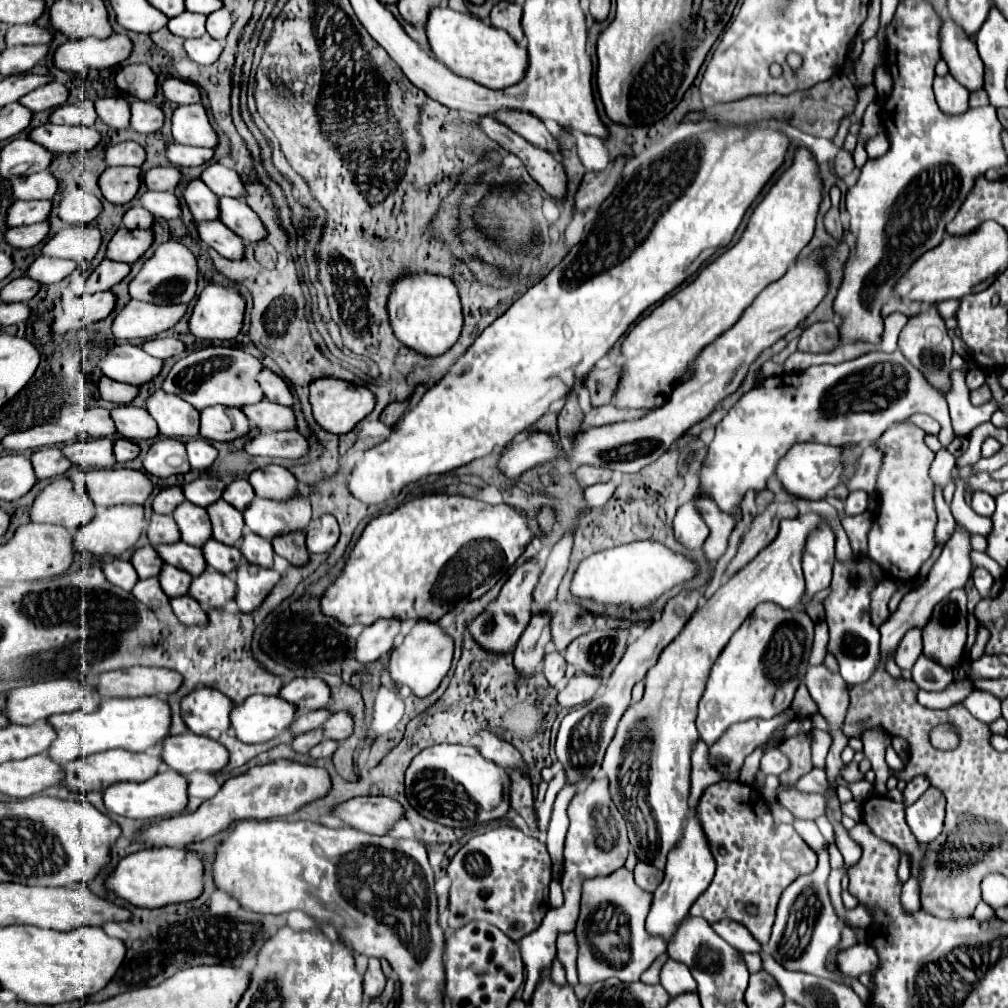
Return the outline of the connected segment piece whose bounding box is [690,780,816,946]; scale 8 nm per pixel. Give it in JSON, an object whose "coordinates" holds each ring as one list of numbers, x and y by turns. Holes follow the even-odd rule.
{"coordinates":[[720,780,702,792,696,804,696,818,716,860,716,874,712,884,692,904,690,916,700,916,708,922,722,918,736,920,744,924,762,946,766,946,782,890,800,874,810,874,816,868,816,854,792,826,774,824,768,804,756,792,758,790,754,786,746,786,736,780],[762,832,780,834,770,834,762,846],[720,848,726,852,720,854],[750,902,758,906,758,916,748,916,744,912,744,906]]}

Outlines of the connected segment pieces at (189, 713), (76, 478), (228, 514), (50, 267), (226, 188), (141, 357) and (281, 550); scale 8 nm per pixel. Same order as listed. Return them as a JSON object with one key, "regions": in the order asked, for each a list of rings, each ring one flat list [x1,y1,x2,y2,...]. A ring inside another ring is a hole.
{"regions":[[[208,686,194,688,180,702,182,720,194,734,204,734,208,730,226,732,230,728,228,712,232,708,232,700,228,700,222,692]],[[114,464,114,468,94,468,88,472,68,474,74,490,80,492,82,484,86,494,96,506,114,504,144,504,152,494,152,482,144,472]],[[218,500,216,504,210,504,206,508,210,522,212,522,212,536,220,540,222,544,236,544,236,540,242,536,244,520,242,512,232,508,228,502]],[[38,256,26,270,26,276,38,284,54,284,66,278,78,264,74,260,58,260,48,256],[60,278,60,280,58,280]],[[218,162,208,164,208,166,204,168,200,180,202,180,216,196,232,196,232,198,244,196,244,186,242,186,240,176,238,176,232,168,226,168,226,166,218,164]],[[120,344,108,348,108,352,98,360,98,368,104,376,116,382,142,386,162,370,162,360,148,356,138,346]],[[304,530,282,532,272,538,272,548,278,556,286,558,294,566,302,566,308,562,308,550,304,544]]]}

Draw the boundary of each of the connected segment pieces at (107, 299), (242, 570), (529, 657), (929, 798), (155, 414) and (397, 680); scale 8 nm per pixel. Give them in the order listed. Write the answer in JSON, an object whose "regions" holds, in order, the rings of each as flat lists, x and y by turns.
{"regions":[[[98,292,90,296,80,296,72,304,64,306,50,324,50,334,68,334,78,332,102,318,106,318,114,308,116,296,112,292]],[[242,560,236,566,236,596,234,602,242,612,250,612,262,604,268,592,278,584,280,574,274,568,260,568]],[[544,614,532,616,514,650,514,668,520,678,530,678,542,664,546,644,550,642,550,620]],[[928,788,918,802,906,808,906,822,920,844,930,844,940,836,944,826,944,796,936,788]],[[156,390,146,400,148,414,156,420,160,436,166,438,196,438,198,436,198,410,174,394]],[[420,620,410,630,410,634,404,638,404,642,398,648,392,650,390,662,388,662,390,678,394,680,394,684,398,688,406,688,408,694,412,694,416,698,426,698,426,696,430,696,438,688,442,678,450,670,452,650,454,650,452,638,448,634,444,634,438,628,438,624,430,624,430,622]]]}

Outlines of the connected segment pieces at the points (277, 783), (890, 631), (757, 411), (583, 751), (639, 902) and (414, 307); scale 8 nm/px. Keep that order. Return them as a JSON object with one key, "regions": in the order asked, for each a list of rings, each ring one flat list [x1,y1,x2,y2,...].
{"regions":[[[276,760,264,766,254,766,242,776,228,778,224,786,218,790,218,794,192,814,180,814,166,820,156,820,148,828,142,828,138,838,150,846,172,846,172,848,184,848,192,842,200,842,208,836,214,836,222,830,226,830,232,822,256,818,256,820,268,820,278,816,288,816,296,812,300,806,324,796,330,790,330,776,322,768,314,766,302,766,298,762,288,760]],[[958,522,958,524,956,524,956,530,954,530,954,534,950,536,950,540,946,542,946,546,944,546,940,558,938,558,938,560,934,562,934,566,930,568,928,580,924,582,924,586,922,586,920,590,916,590,916,592,908,592,908,594,902,598,898,610,896,610,894,614,890,614,890,618,880,626,882,640,880,640,880,664,878,664,878,668,884,668,886,662,888,662,888,658,892,658,892,656,896,654,896,648,898,648,900,640,904,638,904,634,906,634,910,628,922,628,922,626,928,622,928,618,930,618,930,614,932,614,932,608,934,608,942,598,946,598,950,590,954,590,954,588,964,588,964,586,966,586,966,582,968,582,968,578,972,576,972,570,974,570,972,558,970,558,970,554,972,554,970,538,972,538,972,532,966,530,966,528]],[[874,350,860,358,854,358,836,366,822,364,822,366,814,366,798,374,780,374,780,376,764,378,750,392,746,392,736,402,736,406,722,418,722,422,716,426,716,436,708,448,706,462,702,464,700,492,688,504,680,506,676,512,676,518,674,518,676,538,686,548,700,548,704,544,708,536,708,526,704,524,704,518,700,516,700,510,696,508,696,500,702,496,714,500,722,512,728,512,736,522,740,522,742,520,740,502,744,494,748,490,756,490,756,492,764,490,768,478,776,472,778,460,782,460,782,456,786,456,788,448,792,448,794,444,820,442,820,444,830,444,830,446,846,446,846,444,874,442,886,432,890,424,898,420,906,420,908,416,916,412,928,414,940,422,942,430,938,438,944,448,954,440,944,396,936,388,932,388,912,364,908,364,908,360,902,356,900,350,892,354]],[[702,590,700,592,684,592,684,594,676,596,674,600,670,600,666,604,660,620,654,622,638,640,628,644,626,654,622,656,620,664,612,672,612,676,608,678,606,688,600,692,600,696,596,696,594,700,590,700,584,706,570,710,570,714,562,720,560,730,558,730,558,738,556,738,556,758,564,766,566,784,580,784,588,772,600,770,604,752,616,732,616,724,618,724,620,716,624,714,624,710,630,706,630,692,632,692,634,684,640,682,646,676,646,672,656,664,660,652,668,646,668,642,672,642,674,636,680,634,686,620,698,608,700,596,702,596]],[[620,868,618,872,584,880,582,884,582,902,580,916,574,928,578,942,578,978,580,982,594,984,608,980,612,976,632,982,660,956,666,948,664,940,650,938,644,930,644,920,650,910,652,894,640,890,634,884,632,872]],[[402,270,392,282,386,312,394,336,404,346,412,348,424,358,436,358,448,352,448,348,452,348,460,338,464,326,464,312,458,288,448,276,432,274,428,270,420,272]]]}

